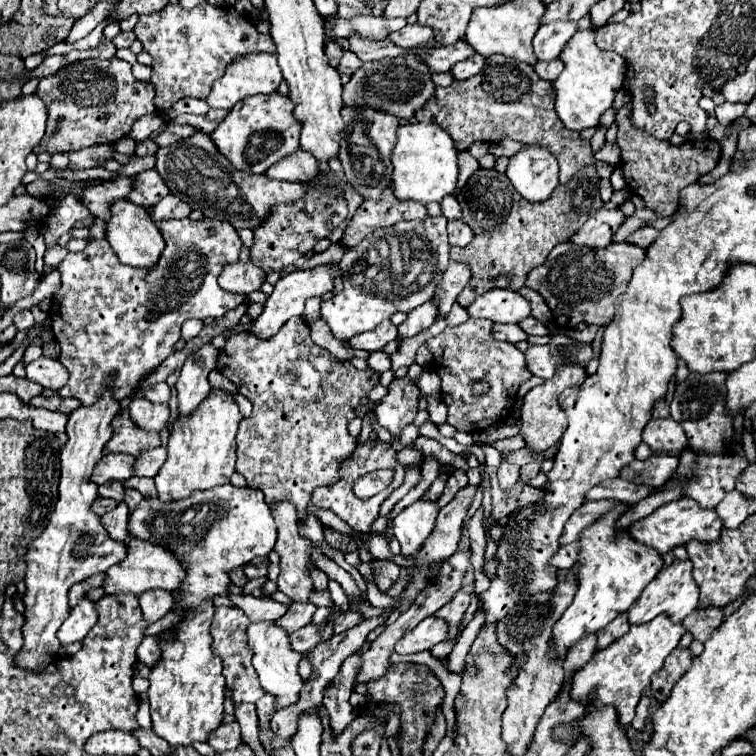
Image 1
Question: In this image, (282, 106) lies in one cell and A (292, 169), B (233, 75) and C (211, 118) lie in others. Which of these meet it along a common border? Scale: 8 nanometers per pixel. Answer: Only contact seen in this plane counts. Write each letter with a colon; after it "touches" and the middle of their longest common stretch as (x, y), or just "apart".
A: touches (280, 159)
B: touches (252, 95)
C: touches (220, 121)

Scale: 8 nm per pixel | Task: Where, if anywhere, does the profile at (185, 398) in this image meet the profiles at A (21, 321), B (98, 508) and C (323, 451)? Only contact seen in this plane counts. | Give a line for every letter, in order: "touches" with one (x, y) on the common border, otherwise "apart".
A: apart
B: apart
C: touches (216, 359)

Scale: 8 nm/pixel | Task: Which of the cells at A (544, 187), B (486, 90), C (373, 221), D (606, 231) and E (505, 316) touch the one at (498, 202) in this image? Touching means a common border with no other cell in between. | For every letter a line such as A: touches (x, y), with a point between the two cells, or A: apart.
A: touches (524, 197)
B: touches (578, 171)
C: apart
D: touches (584, 223)
E: touches (490, 289)

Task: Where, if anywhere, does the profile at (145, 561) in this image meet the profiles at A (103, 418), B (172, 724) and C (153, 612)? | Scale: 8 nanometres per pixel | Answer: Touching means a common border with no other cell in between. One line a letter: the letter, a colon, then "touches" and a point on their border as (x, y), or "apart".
A: touches (121, 560)
B: touches (168, 552)
C: touches (154, 589)

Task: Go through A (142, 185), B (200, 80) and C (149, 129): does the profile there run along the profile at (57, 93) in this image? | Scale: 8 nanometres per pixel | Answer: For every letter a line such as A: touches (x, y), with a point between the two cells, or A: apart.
A: apart
B: touches (154, 96)
C: touches (139, 118)

